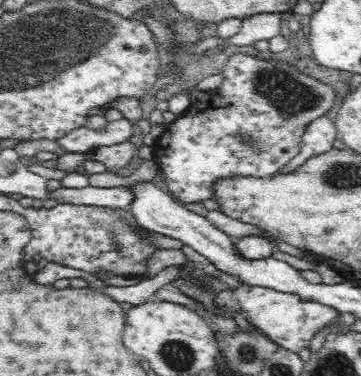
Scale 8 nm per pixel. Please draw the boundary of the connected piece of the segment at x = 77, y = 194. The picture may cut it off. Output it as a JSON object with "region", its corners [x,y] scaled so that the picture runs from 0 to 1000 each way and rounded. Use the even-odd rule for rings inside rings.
{"region":[[[249,489],[227,503],[161,497],[141,513],[141,524],[152,537],[346,556],[360,572],[366,516],[338,497],[258,497]]]}

